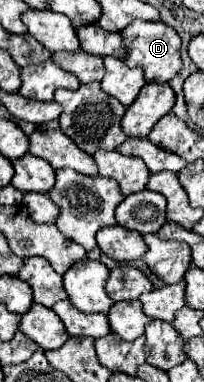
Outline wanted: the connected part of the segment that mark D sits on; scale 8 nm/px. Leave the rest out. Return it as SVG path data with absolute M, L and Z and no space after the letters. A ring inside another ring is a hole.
M135 20L127 28L123 28L121 34L127 48L127 66L141 66L145 70L147 82L169 82L173 76L177 76L177 72L181 70L181 38L171 26L167 26L165 22Z

